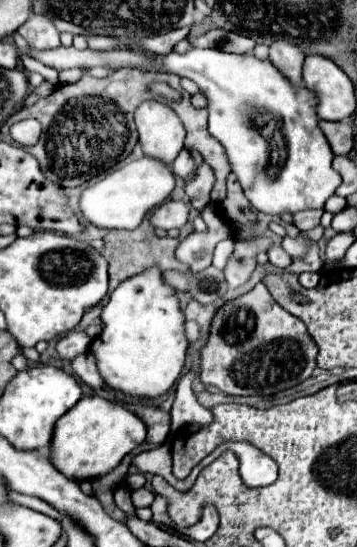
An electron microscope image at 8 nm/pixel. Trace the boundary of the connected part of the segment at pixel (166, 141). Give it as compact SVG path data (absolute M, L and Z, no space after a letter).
M144 101L136 109L138 141L146 157L156 157L166 165L172 165L180 149L184 147L184 127L176 113L160 101Z

